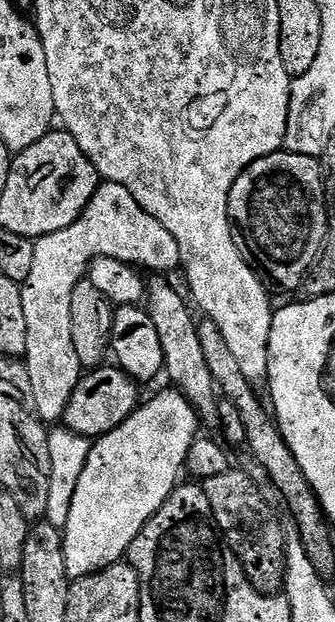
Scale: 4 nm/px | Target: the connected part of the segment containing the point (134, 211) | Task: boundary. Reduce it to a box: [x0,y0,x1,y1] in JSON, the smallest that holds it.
[21,182,173,422]

